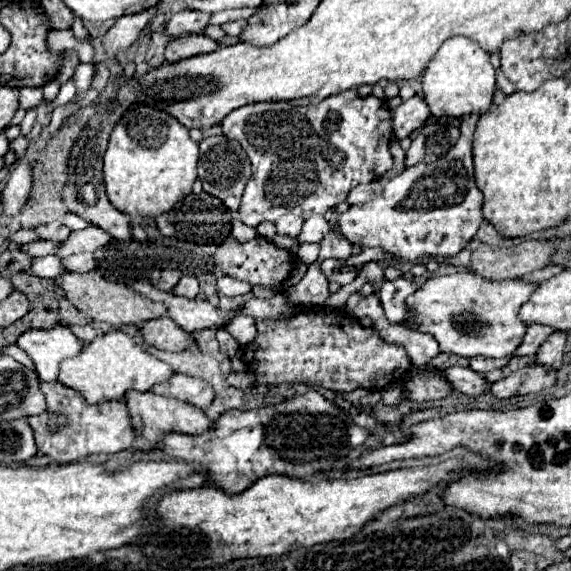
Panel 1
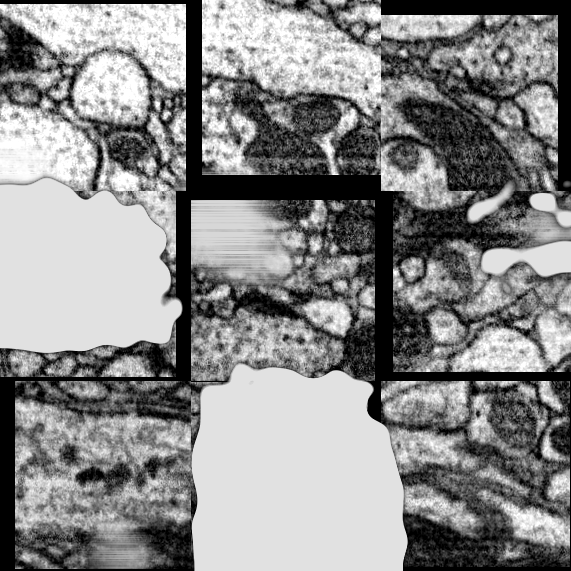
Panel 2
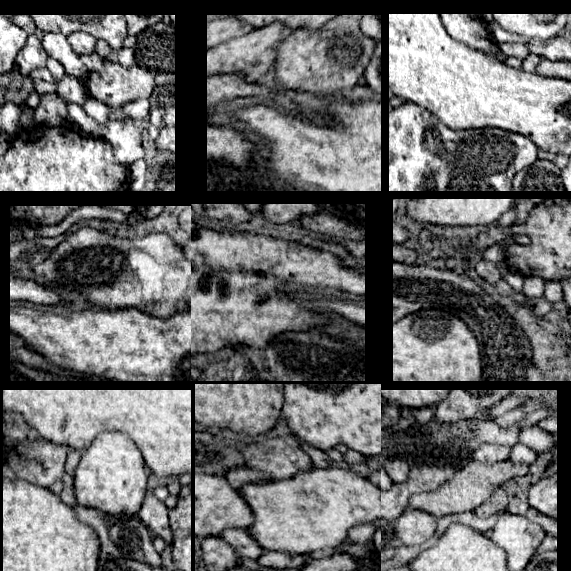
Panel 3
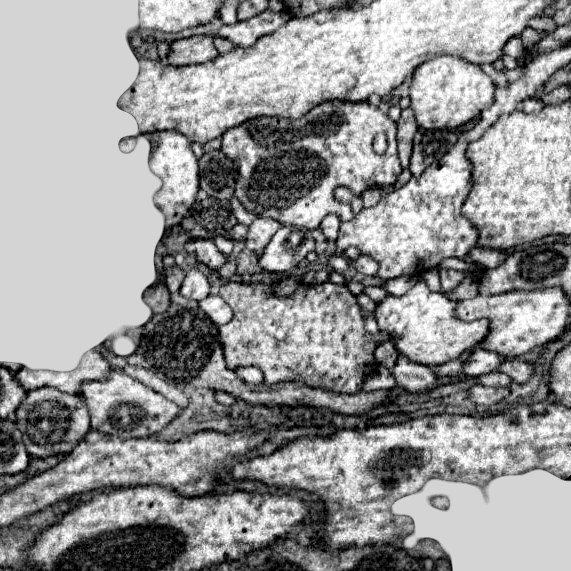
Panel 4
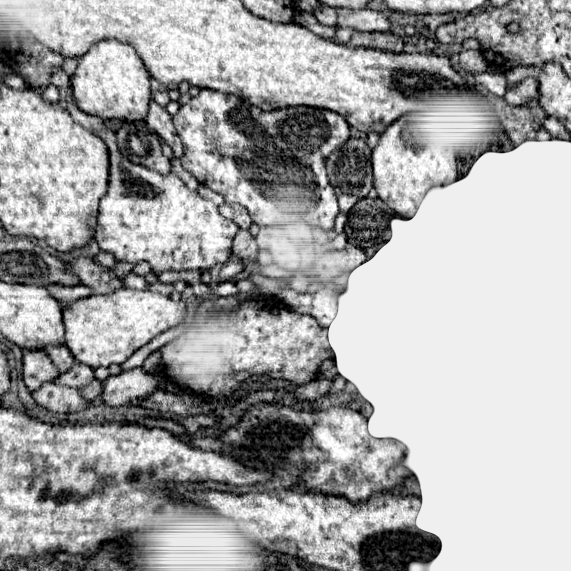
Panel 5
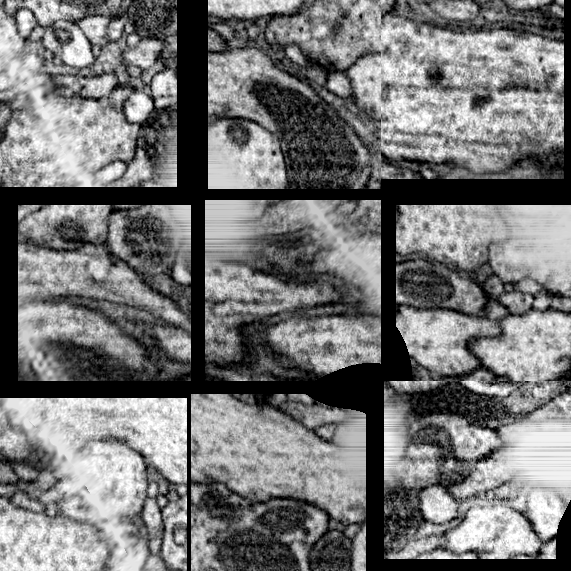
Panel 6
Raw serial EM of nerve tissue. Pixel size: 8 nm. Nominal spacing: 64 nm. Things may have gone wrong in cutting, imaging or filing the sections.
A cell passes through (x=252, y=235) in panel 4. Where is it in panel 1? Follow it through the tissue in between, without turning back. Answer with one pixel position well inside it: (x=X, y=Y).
(x=289, y=226)

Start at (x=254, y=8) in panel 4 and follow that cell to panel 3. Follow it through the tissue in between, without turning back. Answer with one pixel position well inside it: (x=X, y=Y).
(x=519, y=51)

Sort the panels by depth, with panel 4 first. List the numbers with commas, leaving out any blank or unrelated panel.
4, 6, 2, 5, 3, 1

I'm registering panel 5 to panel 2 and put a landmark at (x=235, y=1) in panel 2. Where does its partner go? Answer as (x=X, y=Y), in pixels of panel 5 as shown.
(x=220, y=15)

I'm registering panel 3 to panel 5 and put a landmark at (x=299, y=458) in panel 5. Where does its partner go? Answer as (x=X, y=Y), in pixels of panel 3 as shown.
(x=118, y=282)

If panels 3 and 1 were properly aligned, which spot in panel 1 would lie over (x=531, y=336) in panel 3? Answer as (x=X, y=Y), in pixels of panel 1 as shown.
(x=57, y=146)

